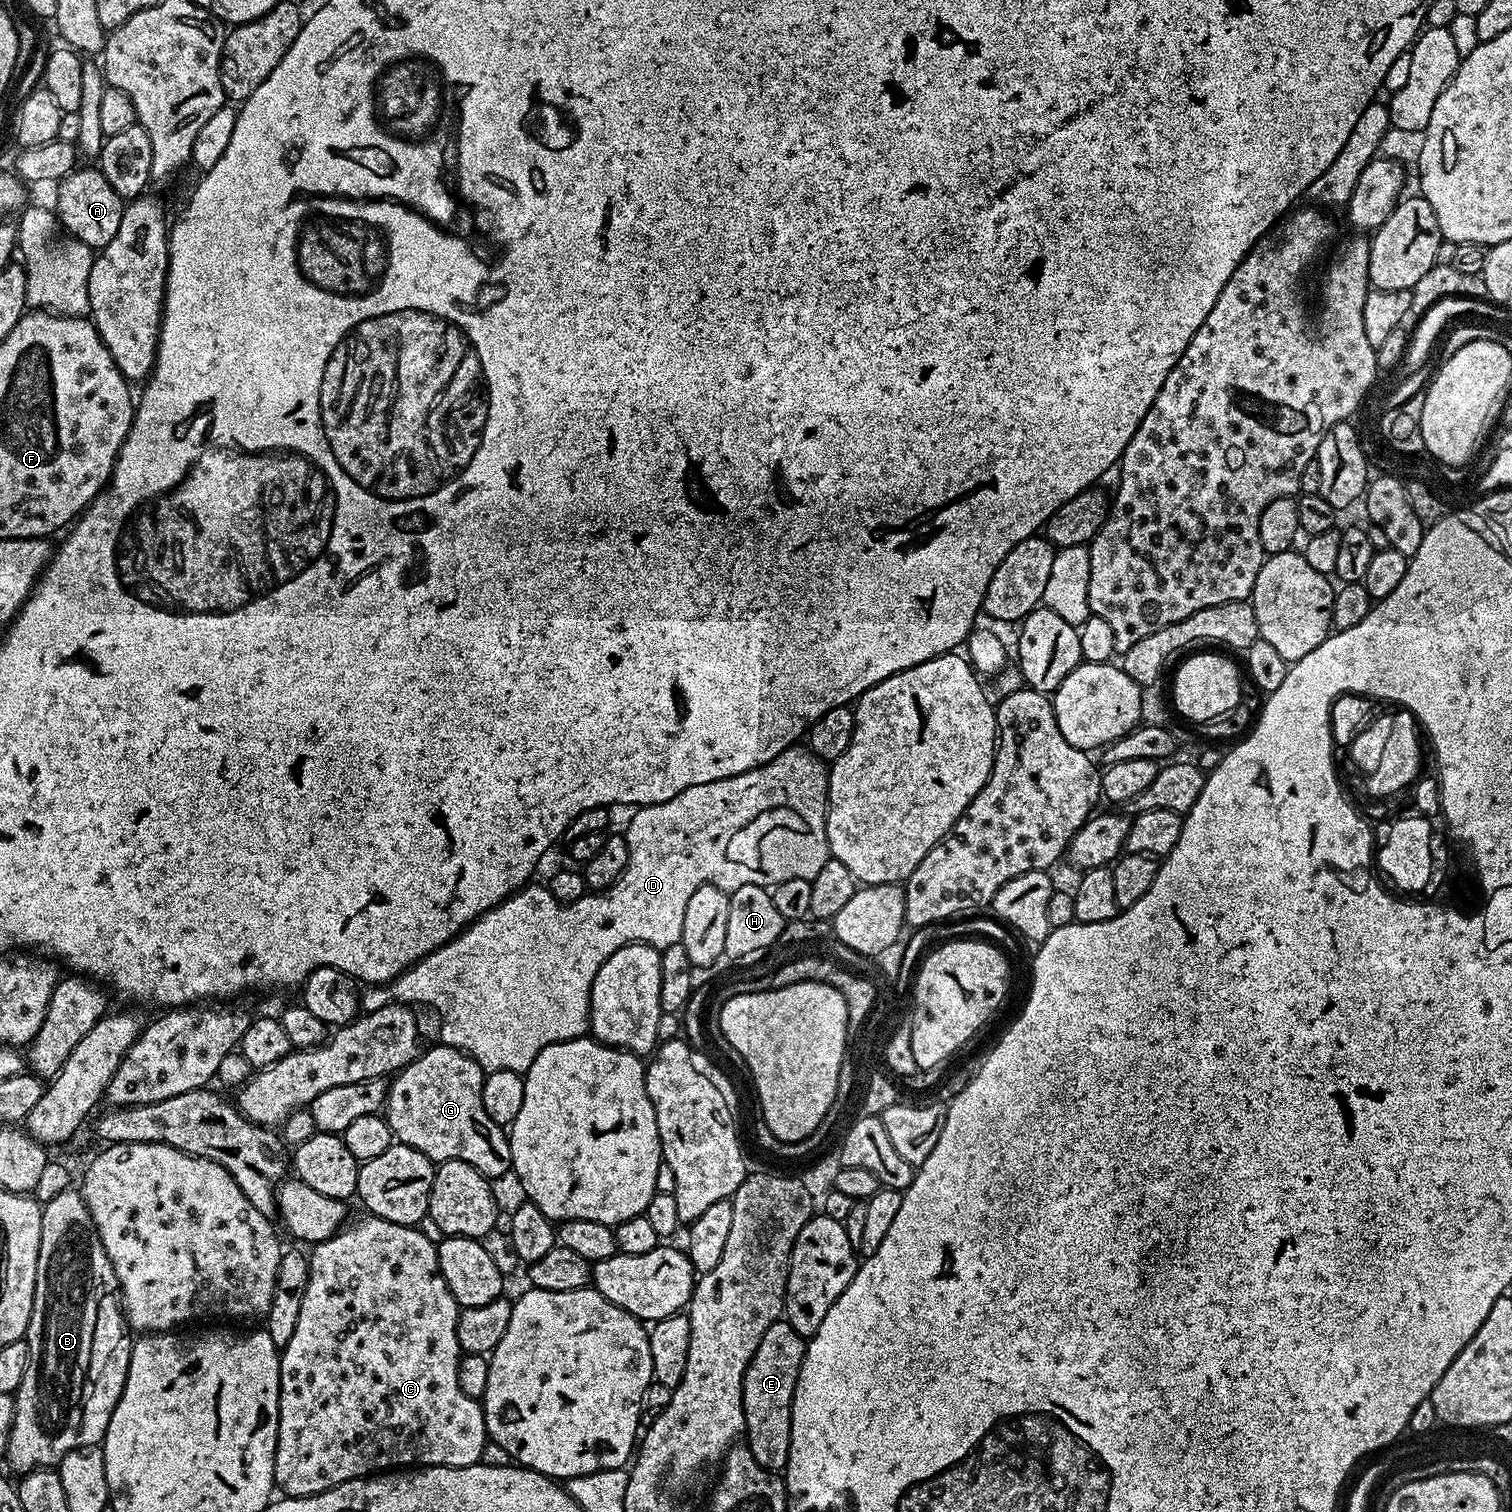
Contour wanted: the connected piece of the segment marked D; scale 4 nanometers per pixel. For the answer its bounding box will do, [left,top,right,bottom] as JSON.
[390,746,830,1074]

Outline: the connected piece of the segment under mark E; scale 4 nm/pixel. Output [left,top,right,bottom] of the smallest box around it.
[742,1318,805,1474]

